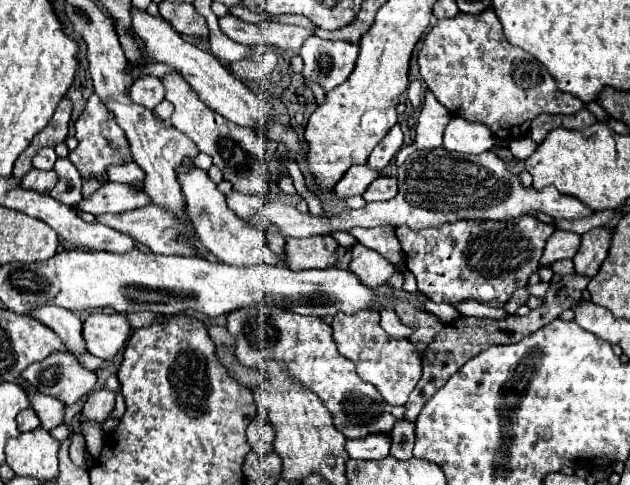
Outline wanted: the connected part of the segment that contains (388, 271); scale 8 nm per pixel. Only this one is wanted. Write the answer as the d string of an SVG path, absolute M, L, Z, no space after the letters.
M356 243L352 251L350 271L356 273L364 285L378 287L378 285L386 285L386 281L396 273L396 267L380 253L370 251L368 247Z

